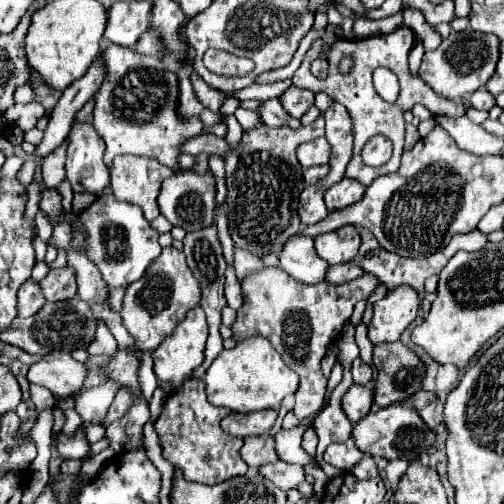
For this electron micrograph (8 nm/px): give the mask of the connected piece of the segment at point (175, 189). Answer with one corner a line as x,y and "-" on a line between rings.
180,171
162,183
162,191
158,195
160,213
174,225
182,227
184,231
198,231
200,227
212,227
214,225
214,197
216,197
216,177
212,171
206,171
204,175
196,171

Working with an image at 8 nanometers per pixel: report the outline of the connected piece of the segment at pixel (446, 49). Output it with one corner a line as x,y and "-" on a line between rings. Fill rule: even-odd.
474,29
452,31
450,37
444,39
436,51
424,53
424,59
420,65
420,77
438,95
456,101
484,87
486,81
494,75
498,59
500,59
500,39
496,35
480,33

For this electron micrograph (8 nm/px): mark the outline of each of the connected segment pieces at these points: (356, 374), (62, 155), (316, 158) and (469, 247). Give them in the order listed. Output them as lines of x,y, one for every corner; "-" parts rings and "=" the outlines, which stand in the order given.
356,357
354,363
352,363
352,377
354,377
354,383
368,385
370,383
370,377
372,377
370,365
366,365
360,357
=
66,141
42,159
42,177
46,187
56,187
60,181
64,181
64,161
66,161
=
320,137
310,143
302,143
298,147
298,161
304,169
328,163
330,161
330,145
328,145
326,137
=
474,229
472,233
466,233
466,235
454,235
452,241
446,245
444,255
450,259
460,249
464,249
464,251
478,251
478,249
482,249
482,245
486,241
488,241
486,235
482,231
478,231
478,229

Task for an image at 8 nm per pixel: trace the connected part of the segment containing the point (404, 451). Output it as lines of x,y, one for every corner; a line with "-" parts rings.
392,405
386,409
380,409
378,413
368,413
362,421
354,425
352,437
356,441
356,447
362,453
378,455
384,459
406,459
416,461
422,453
426,453
430,447
436,445
436,431
432,431
418,411
412,405

